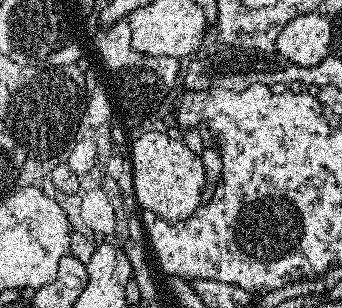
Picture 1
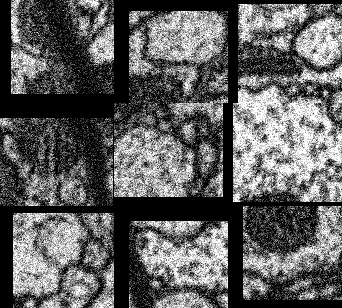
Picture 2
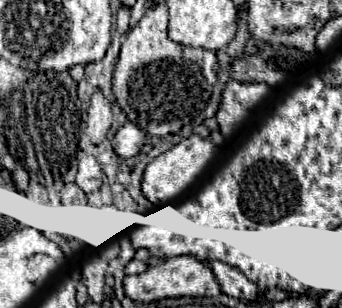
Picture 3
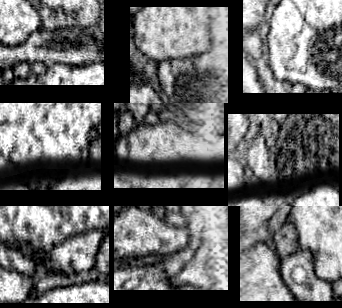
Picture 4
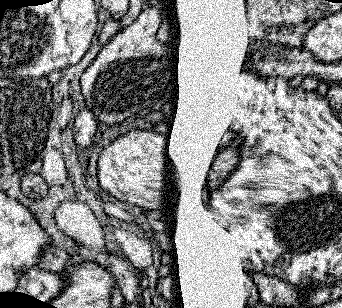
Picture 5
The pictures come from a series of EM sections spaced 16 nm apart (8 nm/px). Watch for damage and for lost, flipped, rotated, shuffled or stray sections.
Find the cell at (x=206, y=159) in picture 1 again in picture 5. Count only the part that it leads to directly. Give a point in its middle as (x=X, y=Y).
(x=223, y=164)

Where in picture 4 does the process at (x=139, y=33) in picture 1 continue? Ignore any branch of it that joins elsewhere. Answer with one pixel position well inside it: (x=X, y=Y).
(x=171, y=25)

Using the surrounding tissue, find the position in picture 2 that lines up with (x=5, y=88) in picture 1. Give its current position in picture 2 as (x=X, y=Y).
(x=23, y=78)

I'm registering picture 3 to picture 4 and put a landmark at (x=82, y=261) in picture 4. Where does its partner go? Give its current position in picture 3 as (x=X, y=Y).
(x=233, y=289)

